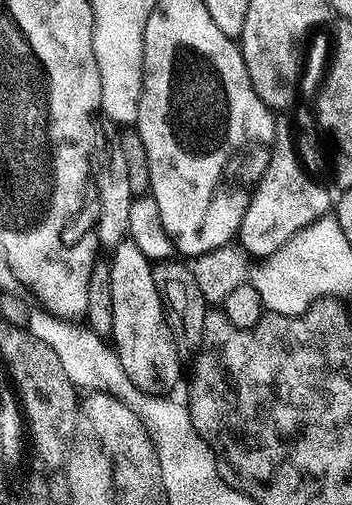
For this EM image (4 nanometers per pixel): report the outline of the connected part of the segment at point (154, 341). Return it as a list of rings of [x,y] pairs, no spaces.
[[[131,239],[111,250],[110,257],[110,292],[114,298],[111,344],[123,370],[142,391],[171,394],[180,381],[180,353],[176,350],[177,338],[168,324],[164,300],[154,283],[153,262],[138,251]]]

